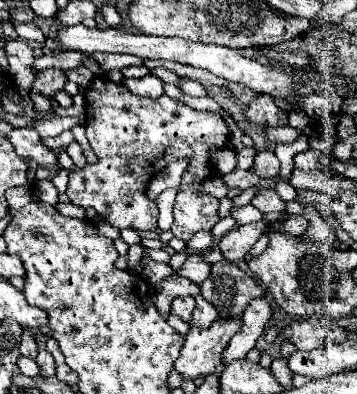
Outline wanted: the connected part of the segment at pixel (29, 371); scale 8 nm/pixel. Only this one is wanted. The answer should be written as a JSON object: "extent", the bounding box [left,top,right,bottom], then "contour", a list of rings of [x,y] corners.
{"extent":[19,356,39,376],"contour":[[[19,356],[19,370],[25,376],[39,376],[39,366],[37,366],[37,362],[33,358]]]}

